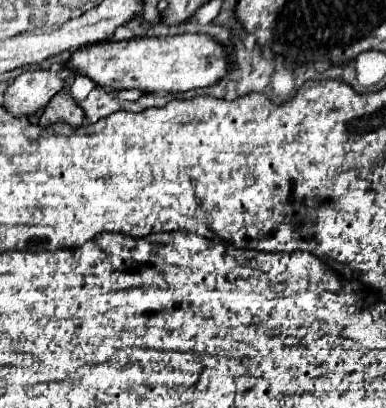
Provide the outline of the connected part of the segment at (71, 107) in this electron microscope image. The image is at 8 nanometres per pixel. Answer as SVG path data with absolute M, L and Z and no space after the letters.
M64 90L48 102L40 116L40 126L50 126L58 120L66 120L70 126L80 126L84 122L84 110Z

